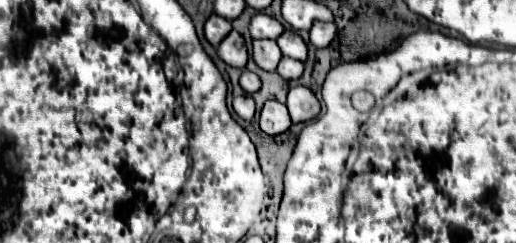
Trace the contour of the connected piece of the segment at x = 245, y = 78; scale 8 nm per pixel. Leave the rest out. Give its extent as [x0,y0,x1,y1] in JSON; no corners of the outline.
[240,69,260,93]

